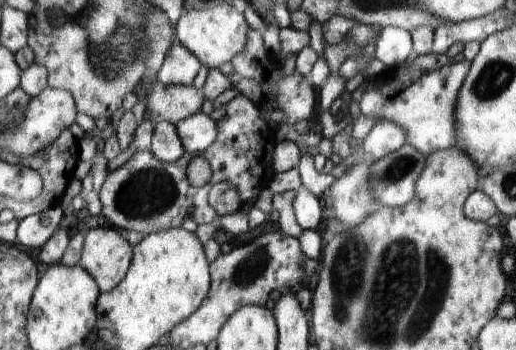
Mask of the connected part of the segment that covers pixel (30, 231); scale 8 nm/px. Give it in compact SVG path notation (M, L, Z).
M60 205L49 207L40 213L24 217L16 229L17 242L29 249L39 249L49 241L51 235L59 228L59 221L64 212Z

